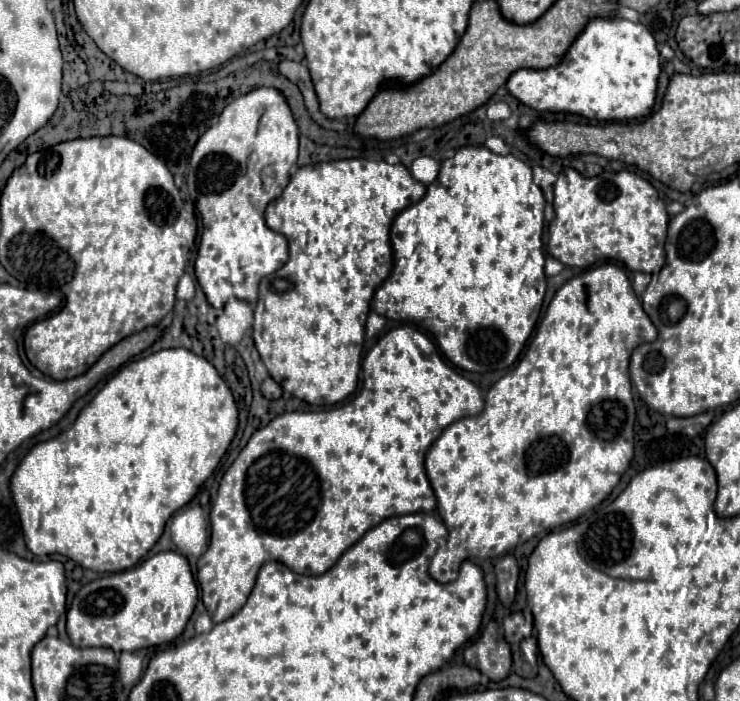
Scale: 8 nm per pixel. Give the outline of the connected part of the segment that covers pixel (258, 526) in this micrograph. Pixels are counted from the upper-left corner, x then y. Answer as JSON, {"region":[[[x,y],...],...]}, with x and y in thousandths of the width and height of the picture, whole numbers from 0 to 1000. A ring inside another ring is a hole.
{"region":[[[536,466],[531,472],[526,472],[523,478],[518,478],[507,495],[496,504],[496,509],[491,512],[491,558],[485,558],[472,575],[464,575],[458,581],[442,583],[442,586],[396,586],[396,589],[382,589],[377,595],[372,595],[369,601],[364,601],[358,609],[347,612],[336,632],[328,638],[328,643],[323,646],[323,652],[318,655],[318,660],[304,672],[299,692],[293,702],[293,709],[286,720],[284,732],[284,769],[280,789],[274,789],[266,800],[266,829],[272,835],[272,854],[277,869],[282,872],[285,883],[291,889],[299,889],[304,883],[309,883],[312,877],[318,877],[334,857],[342,835],[345,835],[345,823],[350,809],[362,800],[377,800],[382,806],[388,806],[391,812],[396,812],[396,817],[407,817],[407,820],[434,820],[442,812],[447,812],[453,806],[453,800],[461,795],[461,789],[466,789],[466,783],[472,783],[477,775],[482,775],[504,749],[512,749],[512,743],[534,738],[534,735],[550,735],[550,732],[564,732],[566,726],[572,726],[574,732],[582,732],[591,720],[585,698],[577,686],[574,678],[574,646],[582,638],[582,632],[596,621],[596,615],[623,598],[623,595],[636,595],[650,589],[653,583],[653,566],[650,558],[628,538],[623,538],[620,532],[615,532],[612,524],[607,524],[601,518],[601,512],[593,506],[591,495],[582,489],[582,484],[577,478],[572,478],[569,472],[558,469],[558,466]]]}

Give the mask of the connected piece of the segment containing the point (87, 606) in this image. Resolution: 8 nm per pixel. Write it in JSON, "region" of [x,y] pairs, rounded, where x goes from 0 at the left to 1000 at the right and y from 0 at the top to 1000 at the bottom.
{"region":[[[218,786],[218,789],[196,797],[193,803],[182,806],[180,812],[142,820],[142,823],[134,823],[128,829],[112,835],[104,843],[99,860],[91,872],[91,903],[101,923],[147,923],[158,934],[164,929],[185,929],[185,926],[220,920],[220,917],[239,912],[247,903],[247,897],[264,869],[266,852],[269,852],[266,832],[261,826],[253,797],[245,789]]]}

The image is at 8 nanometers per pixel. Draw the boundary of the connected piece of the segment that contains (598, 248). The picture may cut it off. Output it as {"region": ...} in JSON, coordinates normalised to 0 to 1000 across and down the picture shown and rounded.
{"region":[[[766,238],[747,275],[750,310],[742,318],[742,364],[769,381],[799,381],[812,372],[839,372],[850,387],[888,389],[899,378],[899,335],[904,307],[885,267],[850,244],[812,247],[791,255]]]}

